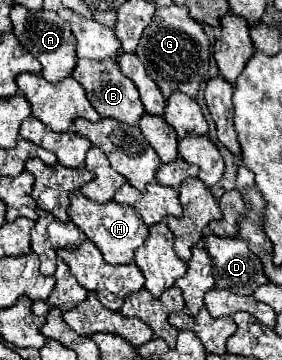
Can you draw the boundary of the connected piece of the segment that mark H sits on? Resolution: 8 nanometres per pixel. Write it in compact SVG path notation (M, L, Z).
M73 192L73 196L69 196L69 200L71 200L71 206L69 206L71 220L101 250L105 262L109 262L109 264L131 264L133 252L145 242L147 232L149 232L149 228L139 218L137 210L131 206L117 204L113 200L105 202L105 204L97 204L97 202L81 196L81 192Z

